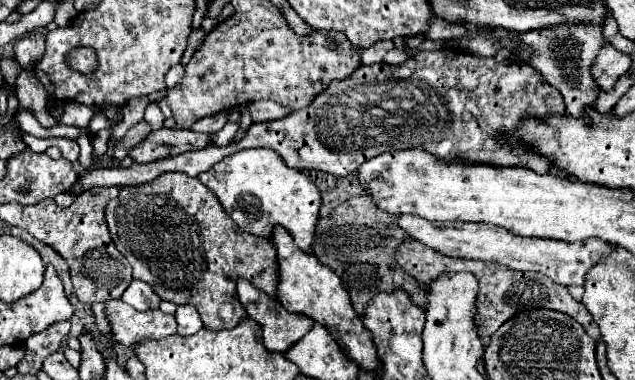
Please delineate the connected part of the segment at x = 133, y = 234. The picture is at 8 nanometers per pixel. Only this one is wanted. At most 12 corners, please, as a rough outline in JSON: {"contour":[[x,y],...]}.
{"contour":[[186,173],[106,207],[132,275],[208,329],[276,297],[276,249]]}

